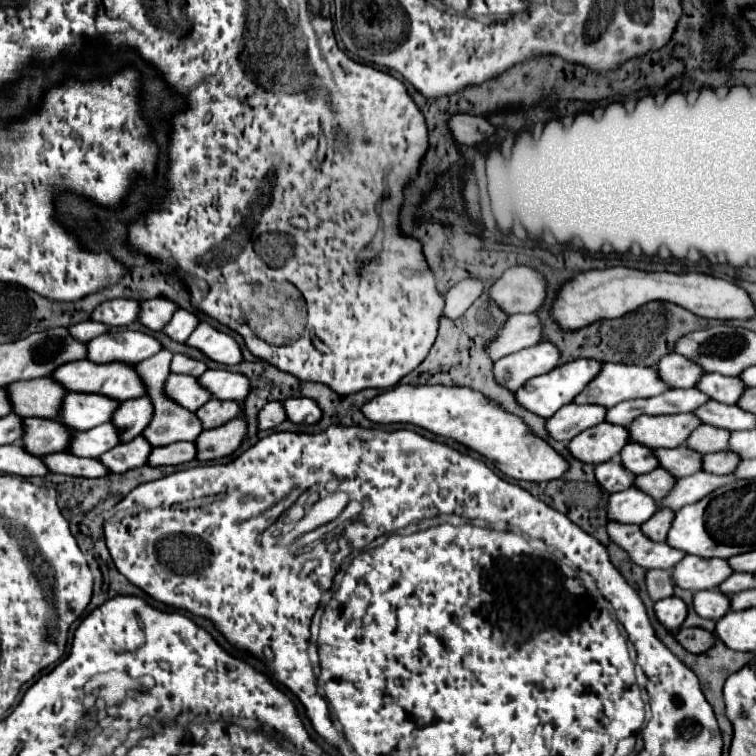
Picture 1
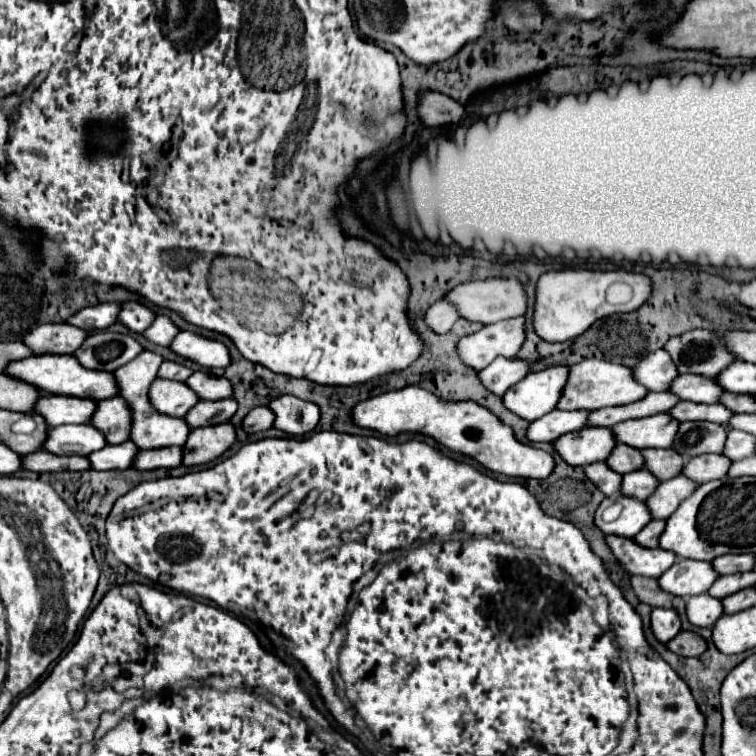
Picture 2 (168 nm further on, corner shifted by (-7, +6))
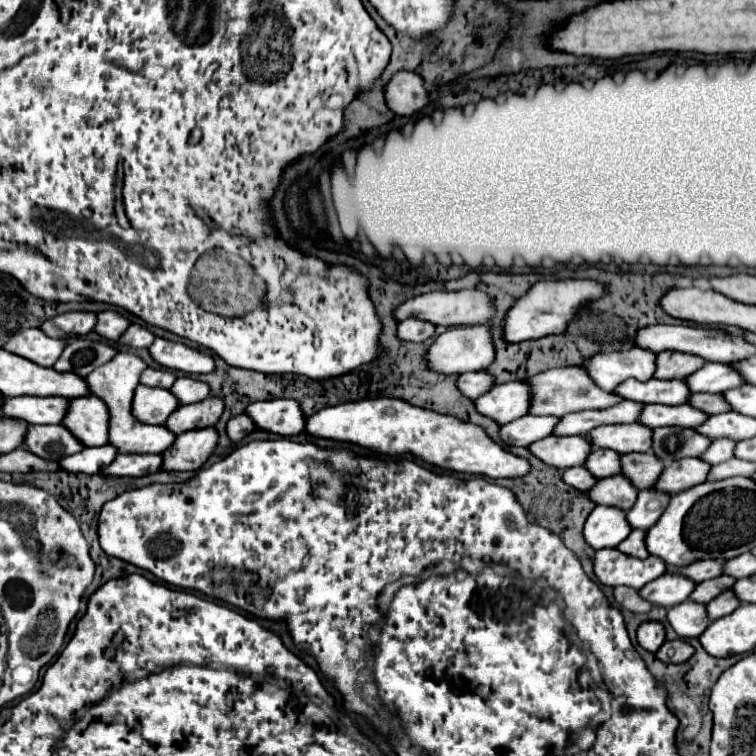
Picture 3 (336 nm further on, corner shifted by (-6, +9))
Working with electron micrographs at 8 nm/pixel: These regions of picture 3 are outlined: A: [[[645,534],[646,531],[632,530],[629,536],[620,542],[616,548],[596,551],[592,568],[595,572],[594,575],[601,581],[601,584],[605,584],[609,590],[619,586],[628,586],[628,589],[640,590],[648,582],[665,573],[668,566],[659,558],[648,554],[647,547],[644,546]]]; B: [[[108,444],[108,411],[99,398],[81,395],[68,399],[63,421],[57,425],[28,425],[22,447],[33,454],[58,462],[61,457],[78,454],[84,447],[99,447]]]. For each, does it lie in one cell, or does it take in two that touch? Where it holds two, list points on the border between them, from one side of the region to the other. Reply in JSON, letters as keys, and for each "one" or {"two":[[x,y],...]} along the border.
{"A":{"two":[[615,549],[632,557],[645,558],[649,555]]},"B":{"two":[[60,423],[72,435],[84,446]]}}

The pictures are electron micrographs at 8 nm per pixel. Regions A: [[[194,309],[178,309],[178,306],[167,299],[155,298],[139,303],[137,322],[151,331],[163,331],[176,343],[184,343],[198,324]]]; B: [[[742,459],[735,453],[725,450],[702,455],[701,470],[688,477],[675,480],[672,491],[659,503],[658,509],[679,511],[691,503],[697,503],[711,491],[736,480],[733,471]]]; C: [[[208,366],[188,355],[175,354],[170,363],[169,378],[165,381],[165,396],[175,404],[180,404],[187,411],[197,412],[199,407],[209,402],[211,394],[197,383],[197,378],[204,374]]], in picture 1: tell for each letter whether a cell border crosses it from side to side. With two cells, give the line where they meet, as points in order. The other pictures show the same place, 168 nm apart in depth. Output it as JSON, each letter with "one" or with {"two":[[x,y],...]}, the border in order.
{"A":{"two":[[178,309],[164,324],[162,330]]},"B":{"two":[[701,470],[719,475],[731,474]]},"C":{"two":[[170,374],[191,374],[196,378]]}}

